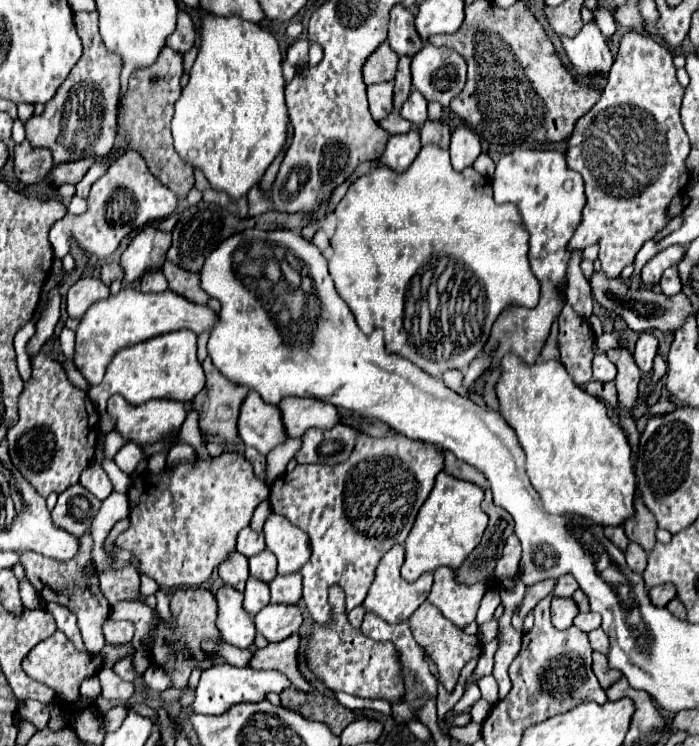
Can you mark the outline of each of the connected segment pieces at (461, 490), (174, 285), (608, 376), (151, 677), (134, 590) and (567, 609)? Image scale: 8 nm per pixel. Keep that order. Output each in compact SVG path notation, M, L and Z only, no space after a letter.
M446 472L436 476L436 484L420 508L412 532L404 542L406 558L402 564L402 578L406 582L414 582L424 572L434 572L438 566L458 568L464 562L464 558L480 544L482 534L488 528L488 514L480 508L482 500L484 490L480 486L458 480Z
M170 260L164 262L162 272L168 280L168 288L180 296L184 296L186 300L192 300L194 304L208 304L210 296L204 294L204 290L200 288L200 278L194 272L184 272L182 268L176 268L176 264L172 264Z
M596 354L592 362L592 372L594 372L594 380L610 382L616 376L616 366L604 354Z
M152 664L146 672L144 672L144 682L148 684L148 688L152 692L162 692L162 690L168 690L172 686L172 680L164 674L164 670L156 664Z
M126 564L122 568L106 568L100 572L100 590L110 604L122 600L138 600L138 588L140 576L134 564Z
M552 598L552 624L558 630L566 630L572 626L572 620L576 618L578 608L572 598Z

